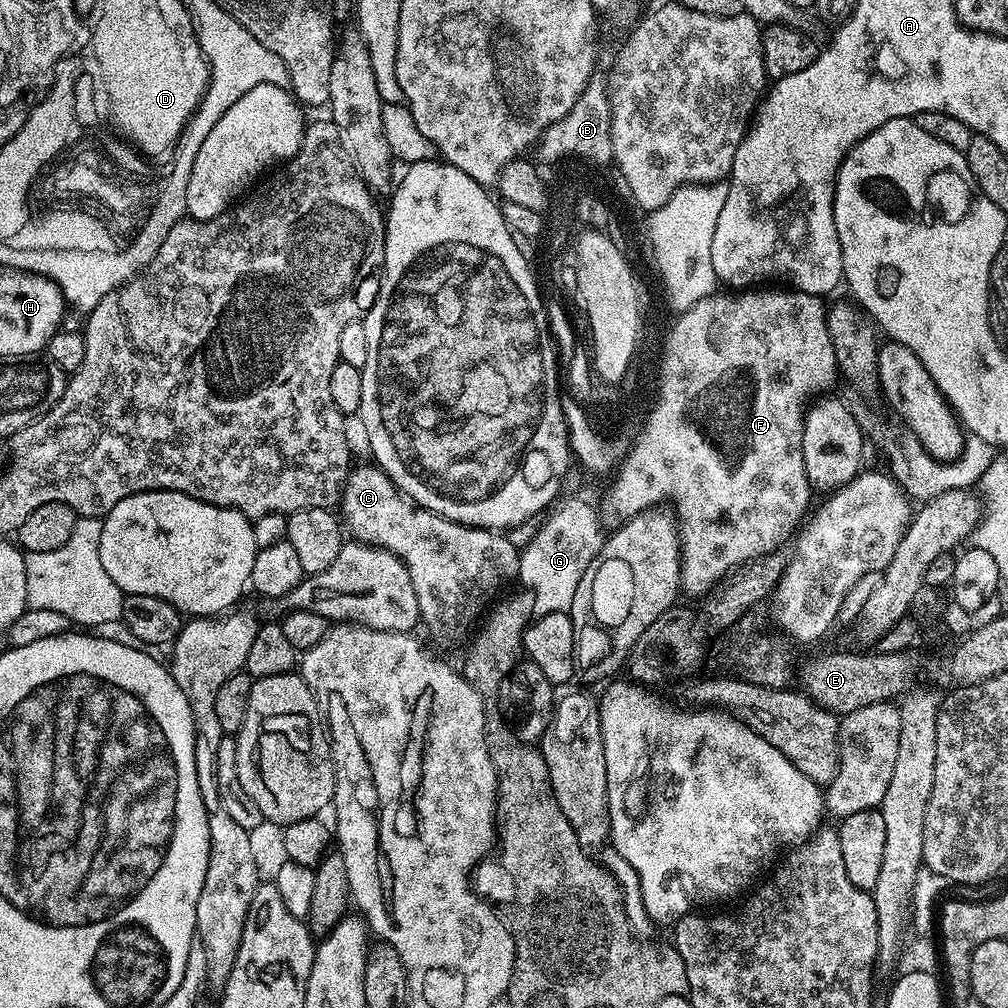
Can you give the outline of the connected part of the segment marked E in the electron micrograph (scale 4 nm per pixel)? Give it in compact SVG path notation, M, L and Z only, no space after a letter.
M881 650L869 656L859 656L856 652L830 652L826 656L812 656L801 668L799 665L799 687L818 706L837 714L853 712L871 704L883 704L911 689L908 687L916 680L916 660L912 654L908 650Z

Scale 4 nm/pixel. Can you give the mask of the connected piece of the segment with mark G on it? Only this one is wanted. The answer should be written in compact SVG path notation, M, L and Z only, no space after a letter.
M563 497L548 513L548 518L542 520L539 528L529 544L521 549L519 574L517 579L531 594L533 613L540 615L550 612L568 612L573 604L574 593L578 588L582 575L597 557L606 539L602 534L602 524L599 511L580 498Z

